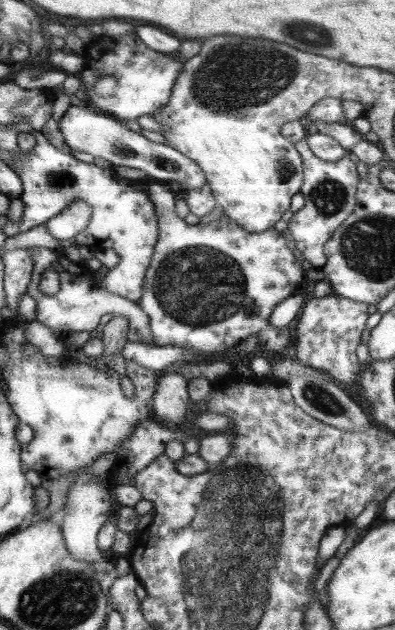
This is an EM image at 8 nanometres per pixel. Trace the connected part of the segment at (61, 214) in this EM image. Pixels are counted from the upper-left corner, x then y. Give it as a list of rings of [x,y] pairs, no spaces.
[[[73,200],[69,206],[49,217],[44,224],[47,233],[55,241],[71,240],[86,228],[93,210],[83,200]]]

